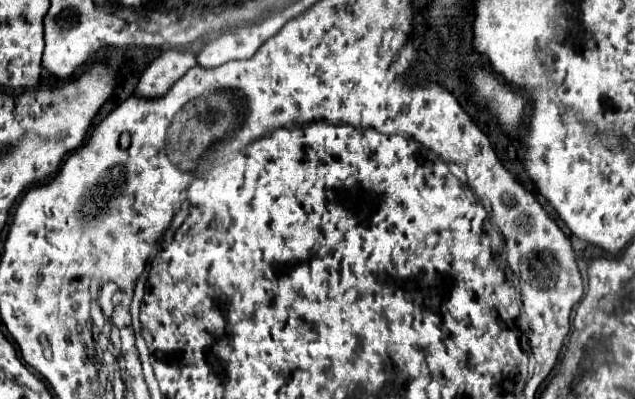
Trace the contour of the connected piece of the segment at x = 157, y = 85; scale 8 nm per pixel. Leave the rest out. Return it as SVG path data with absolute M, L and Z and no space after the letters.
M165 49L157 59L149 63L145 73L141 75L137 83L137 91L141 97L159 97L165 95L165 91L197 65L197 57L191 51L183 49Z

